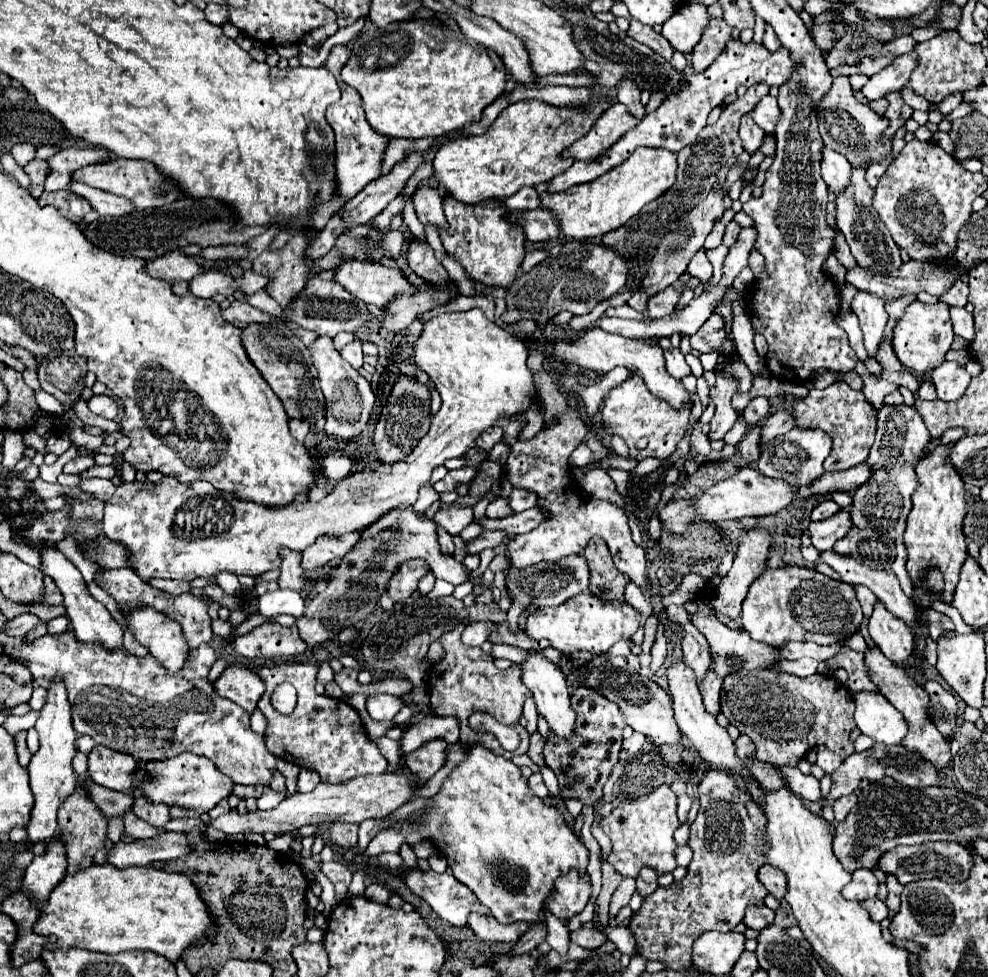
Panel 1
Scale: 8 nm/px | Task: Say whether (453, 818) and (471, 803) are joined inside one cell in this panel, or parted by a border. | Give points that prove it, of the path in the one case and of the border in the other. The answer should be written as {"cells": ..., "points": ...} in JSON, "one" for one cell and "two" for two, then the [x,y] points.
{"cells":"one","points":[[462,809]]}

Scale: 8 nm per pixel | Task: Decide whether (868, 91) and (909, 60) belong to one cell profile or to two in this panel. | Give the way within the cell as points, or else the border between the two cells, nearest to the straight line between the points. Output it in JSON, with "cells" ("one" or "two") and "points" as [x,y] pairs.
{"cells":"one","points":[[888,79]]}

